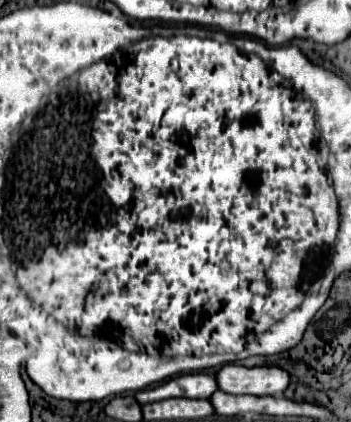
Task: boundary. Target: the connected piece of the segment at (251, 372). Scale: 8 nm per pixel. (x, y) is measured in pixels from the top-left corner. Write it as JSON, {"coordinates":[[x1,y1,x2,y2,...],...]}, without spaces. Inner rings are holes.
{"coordinates":[[224,365,216,373,218,385,234,395,284,395,290,375,280,367,242,367]]}

